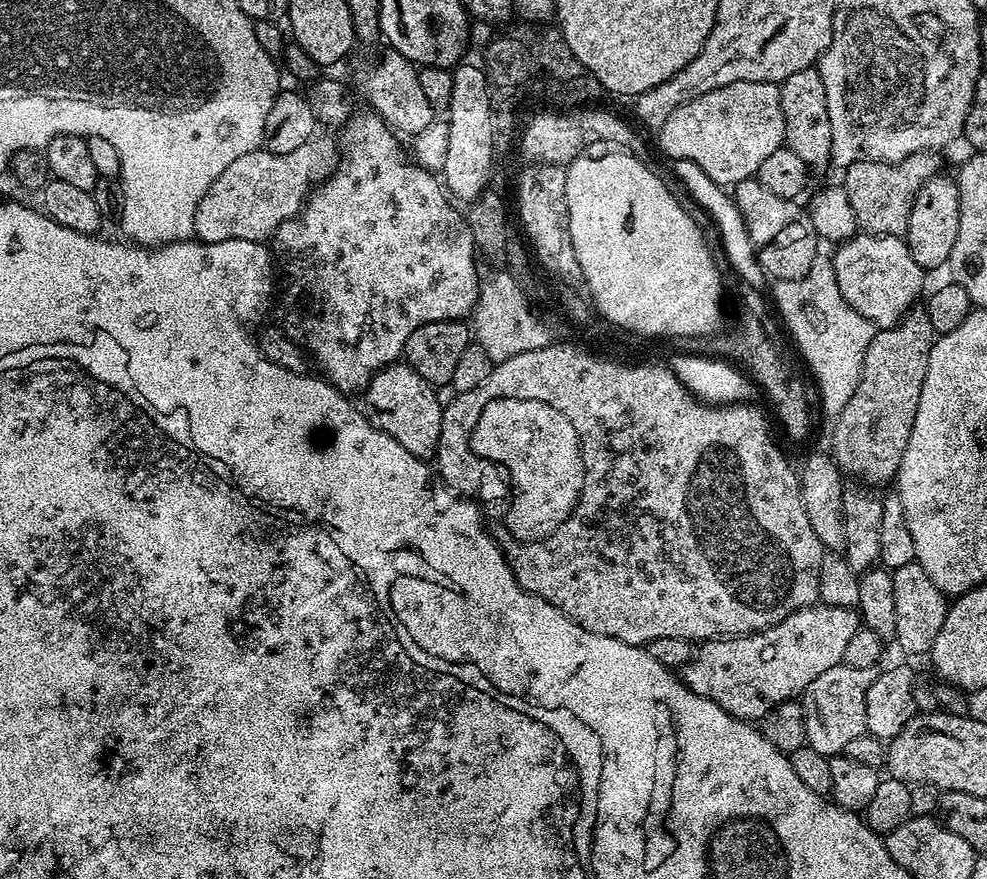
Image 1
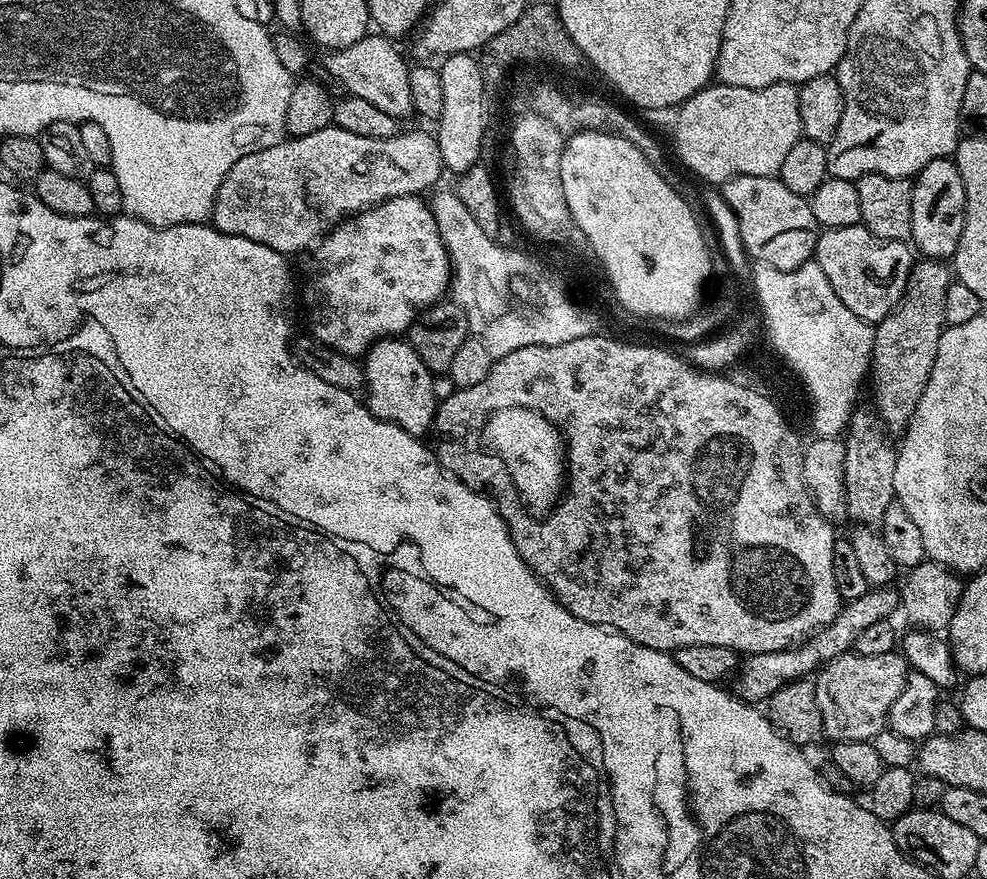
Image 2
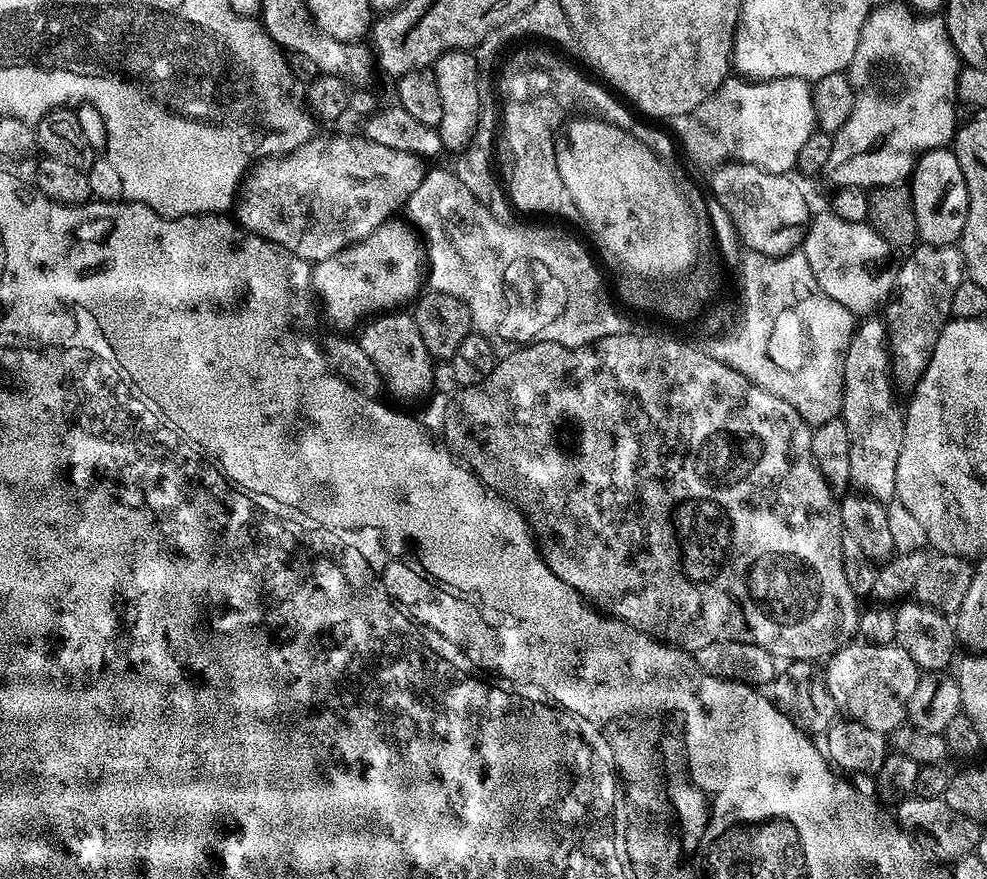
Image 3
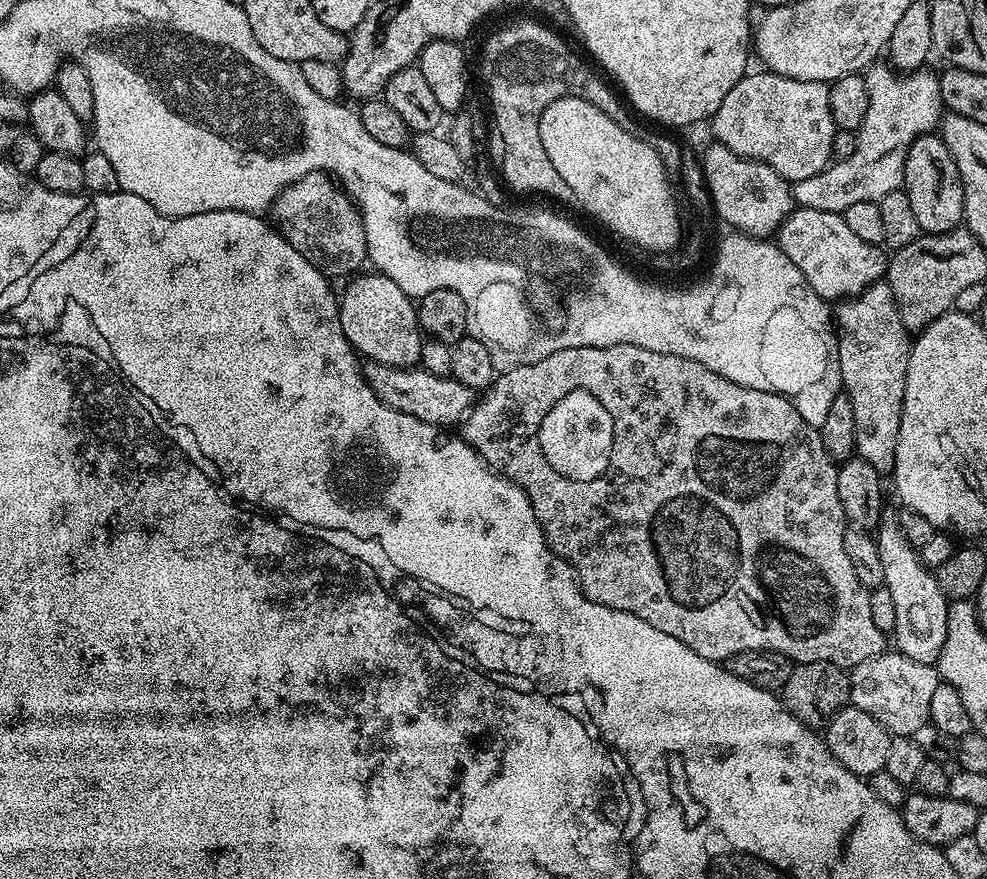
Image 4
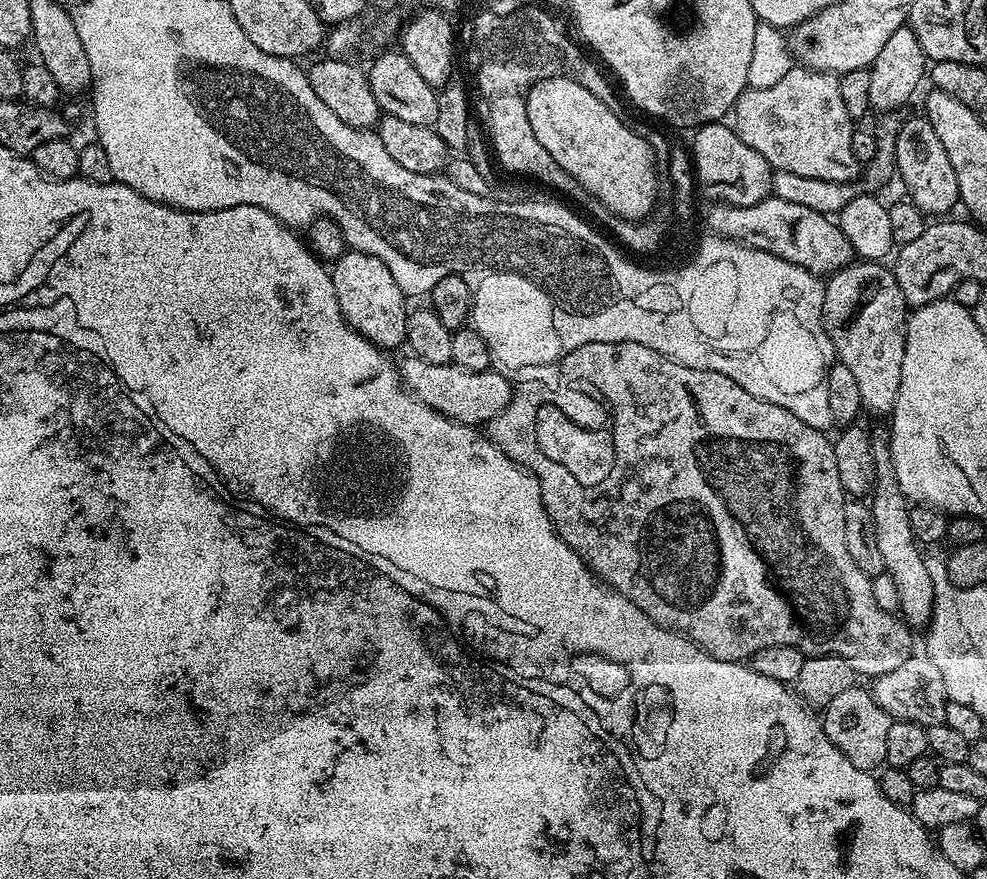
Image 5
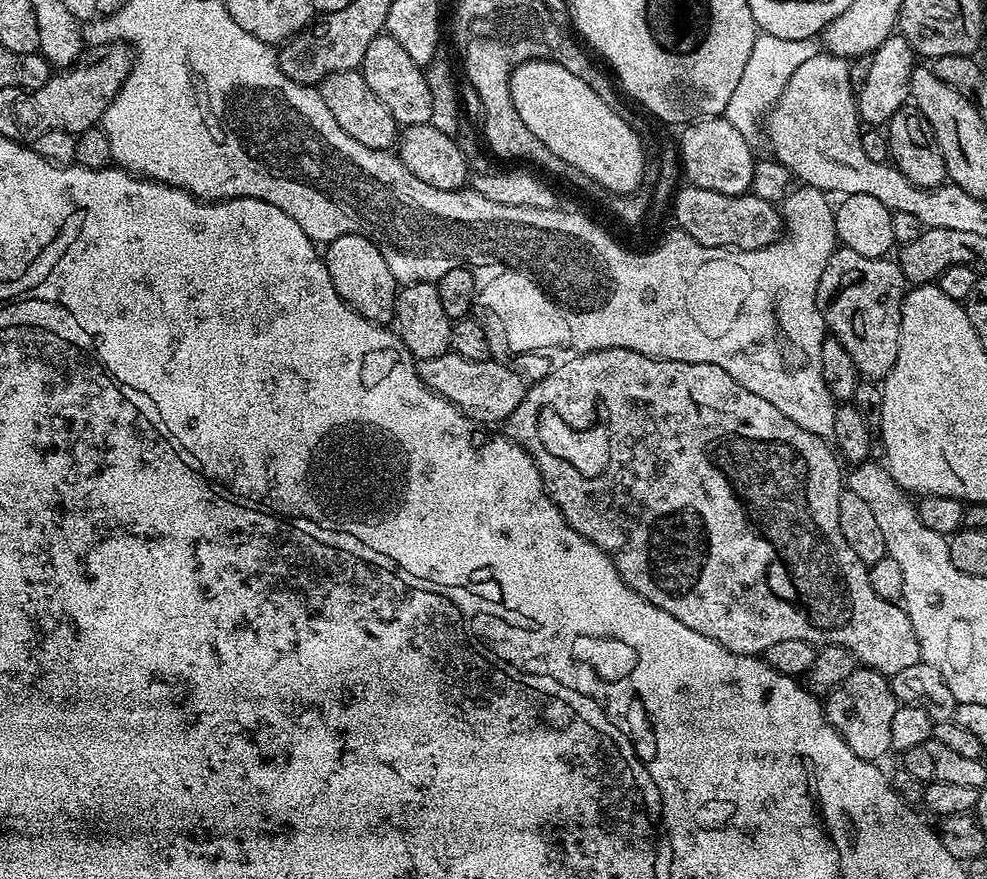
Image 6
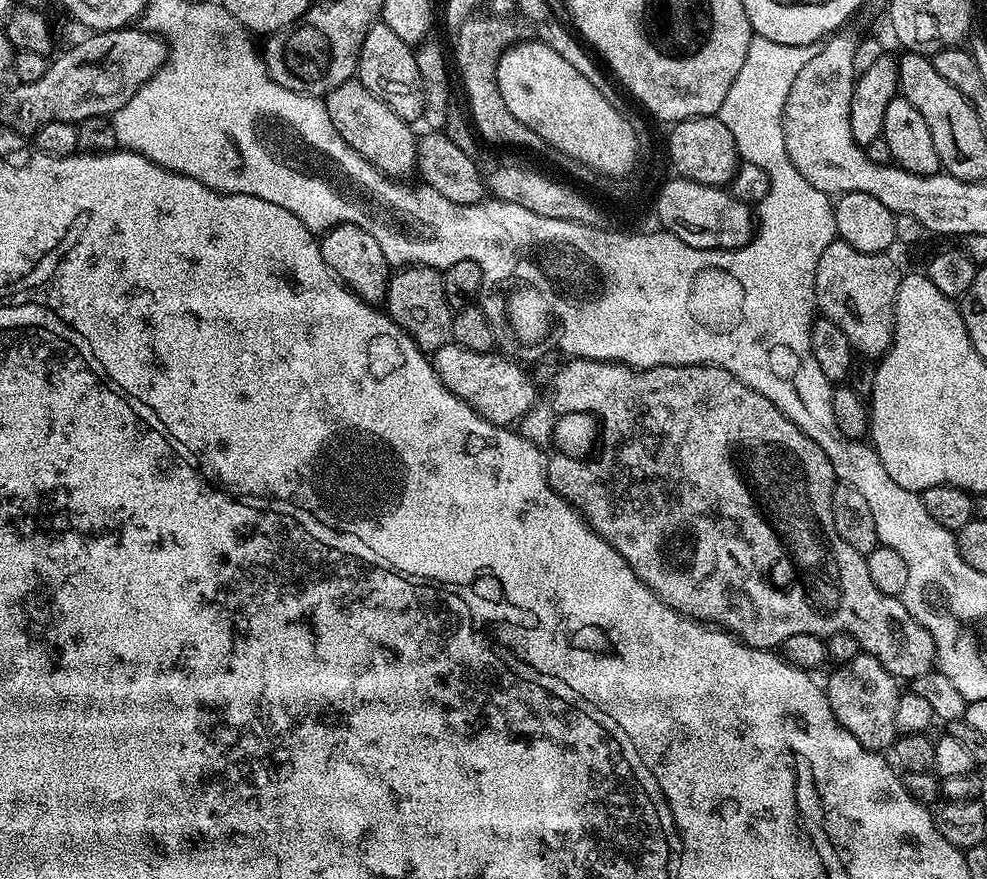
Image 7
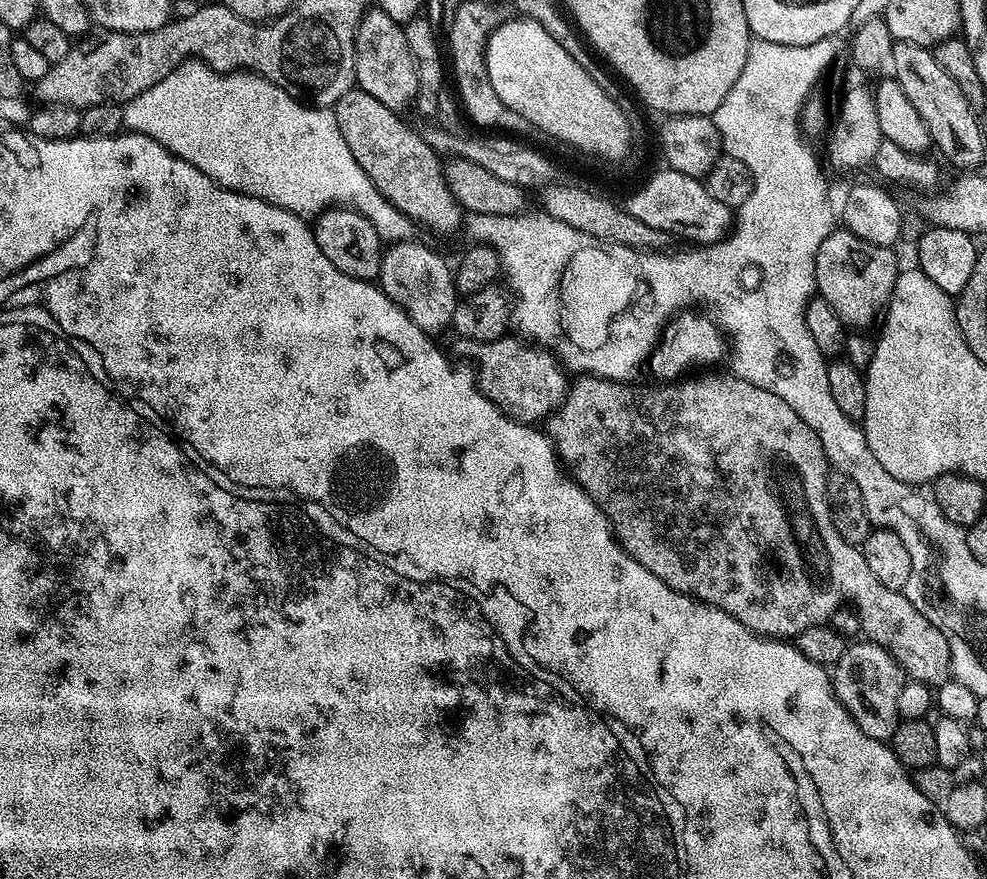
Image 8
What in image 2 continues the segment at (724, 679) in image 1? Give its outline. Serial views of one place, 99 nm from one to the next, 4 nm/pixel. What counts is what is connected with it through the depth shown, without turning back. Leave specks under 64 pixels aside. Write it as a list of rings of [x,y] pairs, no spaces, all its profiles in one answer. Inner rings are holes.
[[[873,587],[866,594],[862,594],[862,598],[847,601],[841,607],[836,621],[829,624],[819,634],[813,635],[807,642],[801,643],[799,646],[785,648],[783,652],[757,652],[749,655],[745,659],[748,661],[745,664],[743,661],[742,667],[735,673],[735,695],[739,696],[741,700],[749,702],[767,701],[768,697],[773,696],[783,684],[789,684],[791,680],[805,679],[809,674],[815,673],[825,662],[836,656],[844,655],[855,645],[858,634],[862,634],[862,630],[866,630],[866,626],[871,626],[873,622],[879,620],[889,619],[893,615],[891,612],[895,608],[897,611],[900,607],[899,587]]]

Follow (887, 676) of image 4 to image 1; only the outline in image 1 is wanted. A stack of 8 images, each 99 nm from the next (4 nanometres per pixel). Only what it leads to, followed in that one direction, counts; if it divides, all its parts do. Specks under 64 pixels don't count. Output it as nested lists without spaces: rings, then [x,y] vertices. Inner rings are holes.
[[[849,664],[830,666],[826,674],[814,678],[802,697],[806,718],[807,747],[818,750],[825,758],[839,756],[852,739],[866,732],[866,692],[874,682],[876,668],[859,668]]]

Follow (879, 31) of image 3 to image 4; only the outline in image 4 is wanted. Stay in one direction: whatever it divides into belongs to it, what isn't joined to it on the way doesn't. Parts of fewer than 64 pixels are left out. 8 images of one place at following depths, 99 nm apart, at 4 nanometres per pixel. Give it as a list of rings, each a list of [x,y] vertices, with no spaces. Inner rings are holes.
[[[876,62],[863,73],[866,82],[866,91],[870,93],[870,106],[866,110],[866,122],[862,122],[859,132],[856,133],[857,146],[854,154],[845,160],[829,163],[814,178],[795,181],[791,185],[792,199],[799,207],[810,210],[826,210],[843,214],[854,202],[879,202],[886,198],[886,194],[901,191],[904,183],[904,167],[908,157],[908,148],[919,136],[926,136],[937,131],[945,111],[940,97],[940,78],[934,71],[917,70],[901,74],[887,63]]]

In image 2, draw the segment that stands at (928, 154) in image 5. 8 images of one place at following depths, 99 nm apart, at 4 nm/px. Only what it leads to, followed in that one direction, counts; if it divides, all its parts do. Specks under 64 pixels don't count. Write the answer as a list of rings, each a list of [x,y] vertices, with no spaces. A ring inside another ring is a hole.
[[[955,159],[930,162],[912,180],[911,243],[915,251],[929,260],[947,261],[958,250],[958,238],[962,238],[965,218],[966,190]]]

